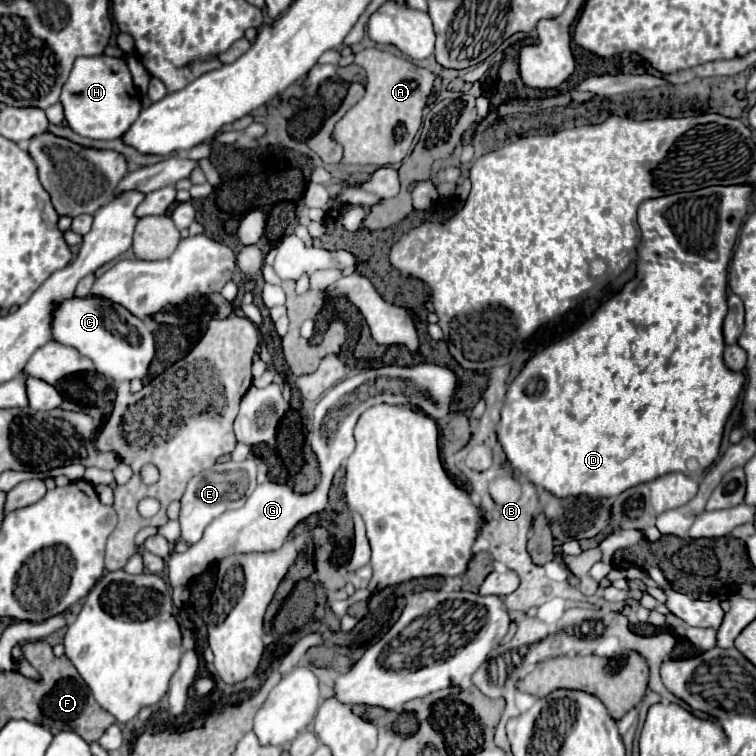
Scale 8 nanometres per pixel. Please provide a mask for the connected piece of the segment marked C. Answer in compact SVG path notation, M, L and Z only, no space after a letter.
M72 298L56 310L52 322L54 340L74 346L82 356L94 362L98 374L104 374L112 380L134 380L144 378L154 358L154 336L144 322L132 318L124 306L112 306L102 298Z

